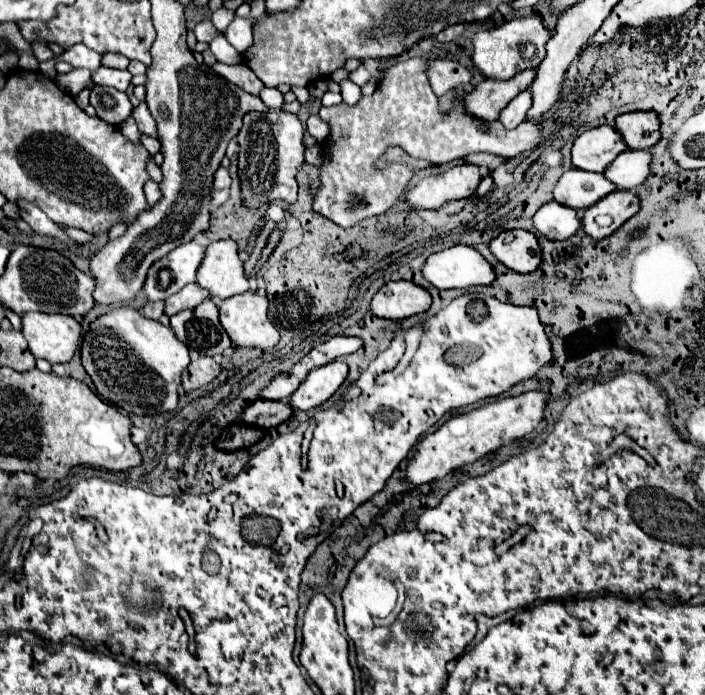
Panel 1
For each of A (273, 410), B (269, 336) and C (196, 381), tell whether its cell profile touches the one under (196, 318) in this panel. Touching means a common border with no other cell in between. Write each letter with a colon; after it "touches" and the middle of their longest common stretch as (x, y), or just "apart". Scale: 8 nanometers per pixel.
A: apart
B: touches (222, 325)
C: touches (204, 355)

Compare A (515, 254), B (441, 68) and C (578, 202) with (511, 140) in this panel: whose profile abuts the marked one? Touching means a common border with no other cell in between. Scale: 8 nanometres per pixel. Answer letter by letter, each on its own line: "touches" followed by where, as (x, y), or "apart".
A: apart
B: touches (428, 80)
C: apart

